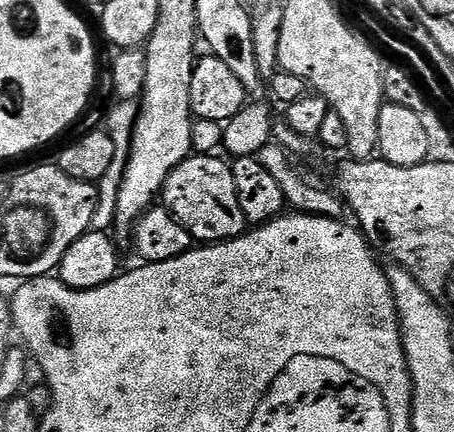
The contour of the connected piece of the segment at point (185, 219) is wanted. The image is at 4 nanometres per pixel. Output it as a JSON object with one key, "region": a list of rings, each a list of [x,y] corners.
{"region":[[[189,155],[182,164],[174,167],[174,171],[170,171],[164,184],[163,208],[176,216],[178,223],[190,231],[196,243],[232,241],[244,236],[249,228],[238,203],[238,187],[234,187],[231,164],[218,158],[216,155]]]}

